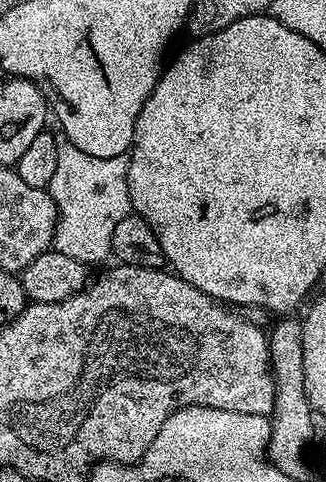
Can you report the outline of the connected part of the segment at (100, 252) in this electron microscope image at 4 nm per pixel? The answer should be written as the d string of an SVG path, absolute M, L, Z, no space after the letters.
M60 139L57 143L57 171L53 171L51 185L67 189L67 193L54 194L55 205L59 209L59 221L55 224L54 252L69 255L69 259L82 261L94 267L98 261L112 256L111 244L117 223L125 219L133 210L129 199L126 156L97 159L97 155L85 155L81 147Z

